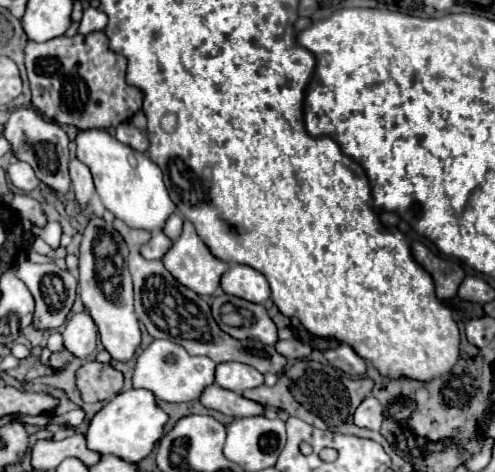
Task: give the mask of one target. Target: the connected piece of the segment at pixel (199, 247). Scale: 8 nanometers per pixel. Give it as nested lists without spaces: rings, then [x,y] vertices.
[[[188,220],[184,222],[182,236],[172,244],[162,262],[180,284],[186,284],[186,288],[198,292],[200,296],[212,294],[220,286],[222,274],[228,270],[226,262],[210,254]]]

